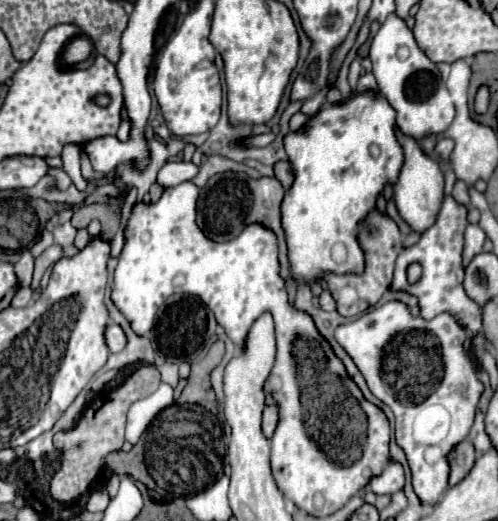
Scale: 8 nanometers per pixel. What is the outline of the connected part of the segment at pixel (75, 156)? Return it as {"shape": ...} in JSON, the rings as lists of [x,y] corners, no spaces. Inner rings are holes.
{"shape":[[[64,146],[62,150],[62,162],[64,162],[64,172],[70,176],[70,180],[74,182],[74,186],[84,192],[86,190],[86,180],[80,174],[80,146]]]}

